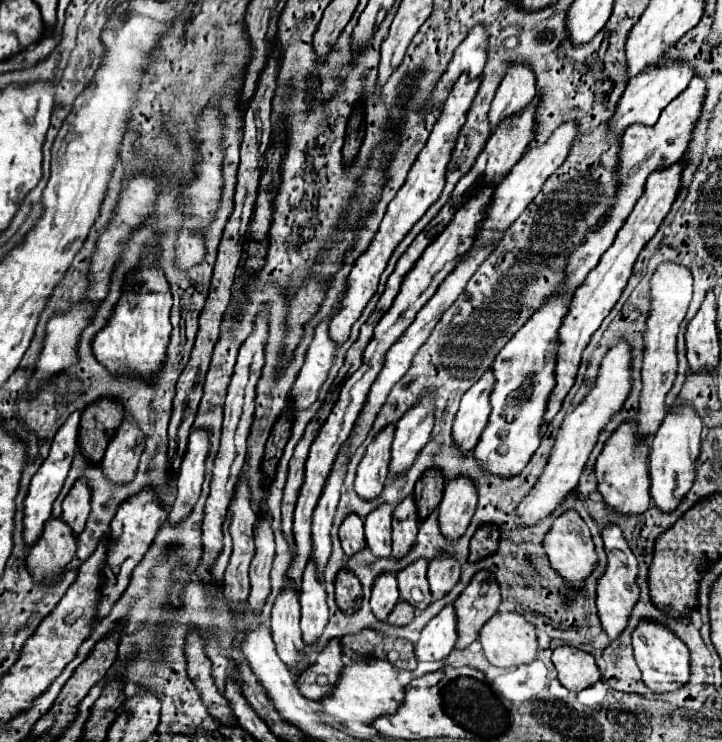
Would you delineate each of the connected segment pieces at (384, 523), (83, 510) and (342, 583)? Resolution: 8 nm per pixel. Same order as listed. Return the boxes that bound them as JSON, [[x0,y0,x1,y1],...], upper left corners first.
[[365,503,393,555],[63,477,91,535],[335,569,363,613]]

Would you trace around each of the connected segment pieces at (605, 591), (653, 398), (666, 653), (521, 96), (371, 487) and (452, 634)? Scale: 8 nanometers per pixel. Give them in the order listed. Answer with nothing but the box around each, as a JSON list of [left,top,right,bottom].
[[597,523,639,639],[639,263,693,437],[631,619,689,693],[489,65,535,131],[355,423,395,499],[415,605,457,661]]

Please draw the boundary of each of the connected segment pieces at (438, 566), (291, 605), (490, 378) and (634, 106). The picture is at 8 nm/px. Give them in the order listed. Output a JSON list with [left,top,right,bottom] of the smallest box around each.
[[427,555,461,599],[271,577,303,675],[453,369,495,451],[607,63,693,135]]

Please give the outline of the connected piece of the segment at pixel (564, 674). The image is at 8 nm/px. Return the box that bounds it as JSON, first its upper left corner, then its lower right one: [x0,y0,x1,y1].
[553,645,601,691]

